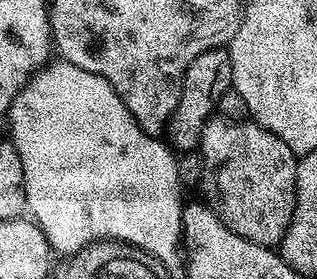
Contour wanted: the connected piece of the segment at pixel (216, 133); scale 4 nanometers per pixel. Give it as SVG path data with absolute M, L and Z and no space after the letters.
M210 117L200 134L200 160L202 161L203 198L207 206L238 237L246 237L246 241L254 241L254 245L275 248L282 241L286 229L292 220L296 204L296 164L298 156L292 152L290 145L265 127L251 121Z

